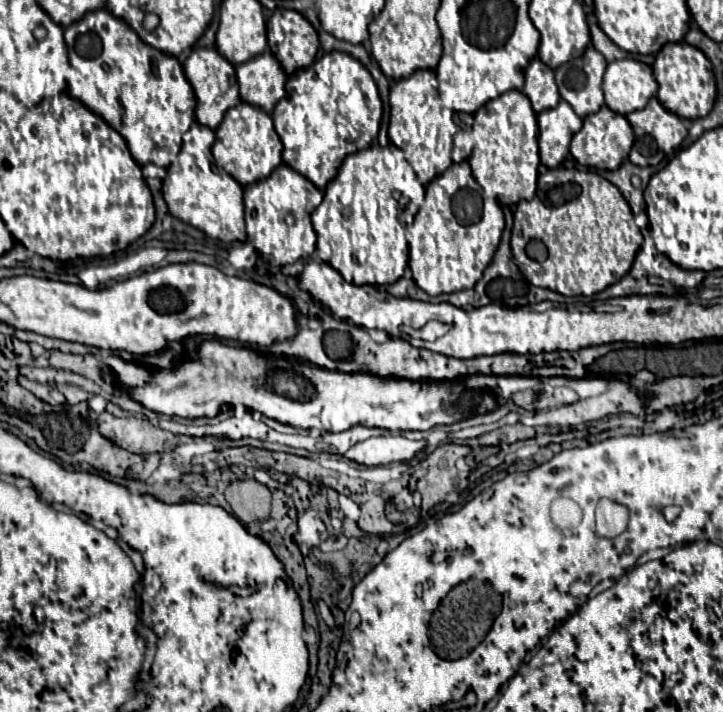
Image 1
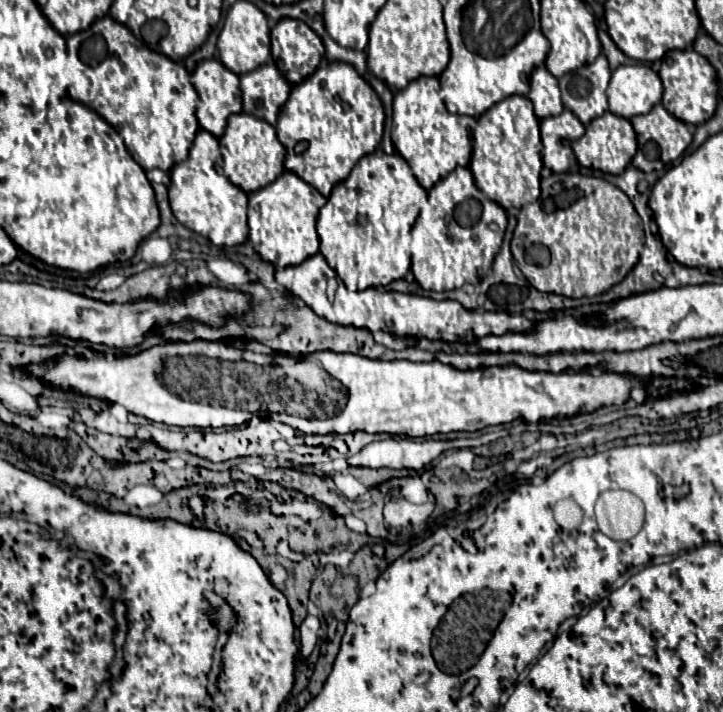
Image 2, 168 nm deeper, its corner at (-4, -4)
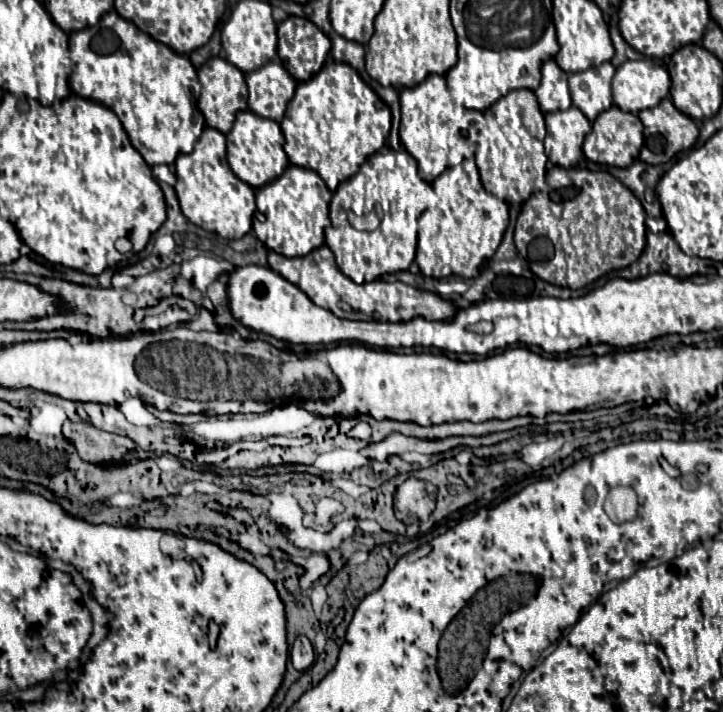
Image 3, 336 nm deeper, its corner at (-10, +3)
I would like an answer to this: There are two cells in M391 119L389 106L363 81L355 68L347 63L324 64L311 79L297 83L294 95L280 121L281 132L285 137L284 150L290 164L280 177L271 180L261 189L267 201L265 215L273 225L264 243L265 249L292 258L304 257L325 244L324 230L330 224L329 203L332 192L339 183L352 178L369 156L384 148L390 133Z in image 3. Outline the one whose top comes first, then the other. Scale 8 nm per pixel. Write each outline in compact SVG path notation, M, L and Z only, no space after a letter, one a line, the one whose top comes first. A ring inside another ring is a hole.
M342 62L324 64L311 79L297 83L294 95L280 121L281 132L285 137L284 150L290 164L315 171L329 190L334 192L339 183L357 173L369 156L384 148L390 133L391 119L389 106L363 81L352 65Z
M289 164L284 173L263 186L267 201L267 219L271 221L271 231L264 247L284 257L304 257L325 244L324 230L330 224L329 203L332 191L315 171Z

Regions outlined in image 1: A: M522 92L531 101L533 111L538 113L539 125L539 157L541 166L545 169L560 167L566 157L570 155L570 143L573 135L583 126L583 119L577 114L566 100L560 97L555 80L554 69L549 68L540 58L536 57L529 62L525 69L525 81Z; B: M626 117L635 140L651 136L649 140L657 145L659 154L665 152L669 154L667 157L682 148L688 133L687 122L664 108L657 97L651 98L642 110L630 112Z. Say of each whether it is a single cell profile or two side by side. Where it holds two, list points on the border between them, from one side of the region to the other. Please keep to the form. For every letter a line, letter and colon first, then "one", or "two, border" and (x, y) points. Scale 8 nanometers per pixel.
A: two, border (561, 98), (552, 108), (543, 109), (538, 113)
B: one

